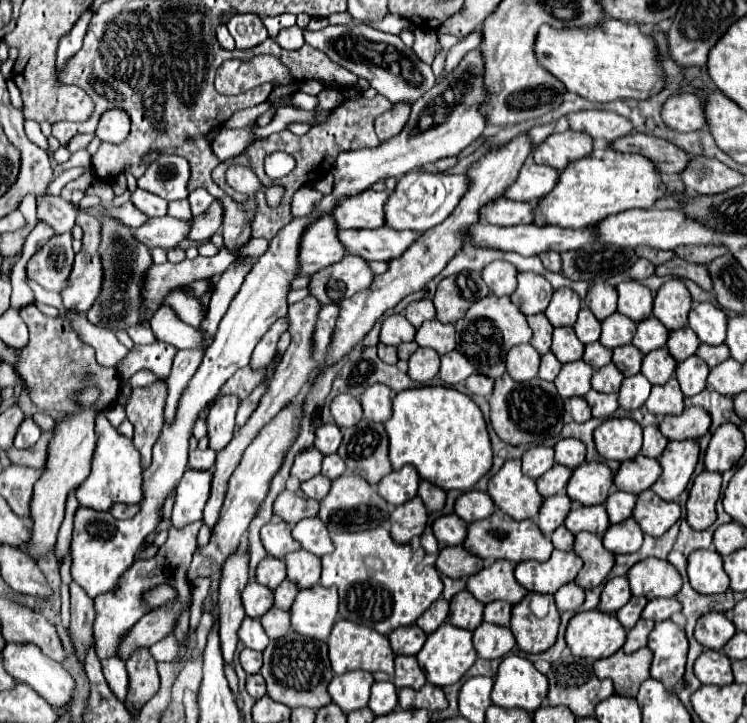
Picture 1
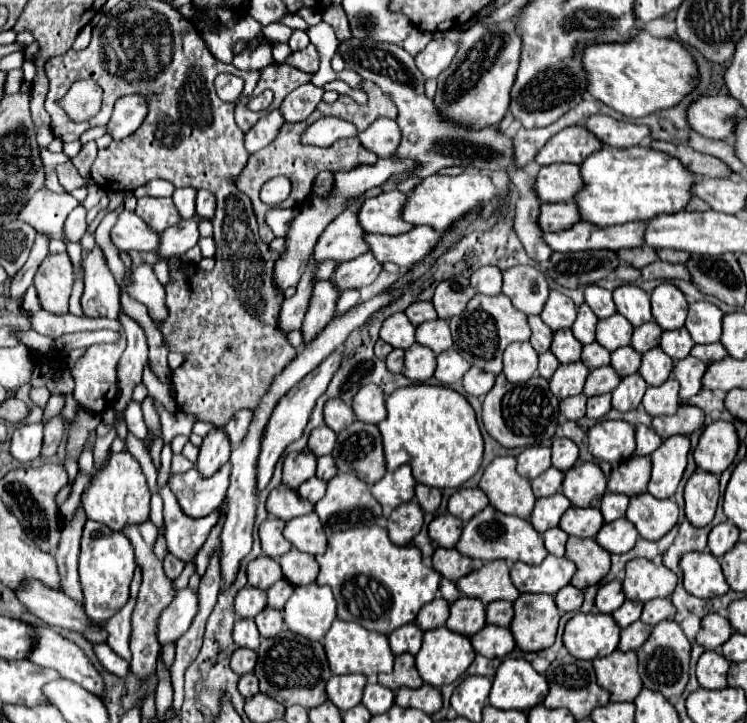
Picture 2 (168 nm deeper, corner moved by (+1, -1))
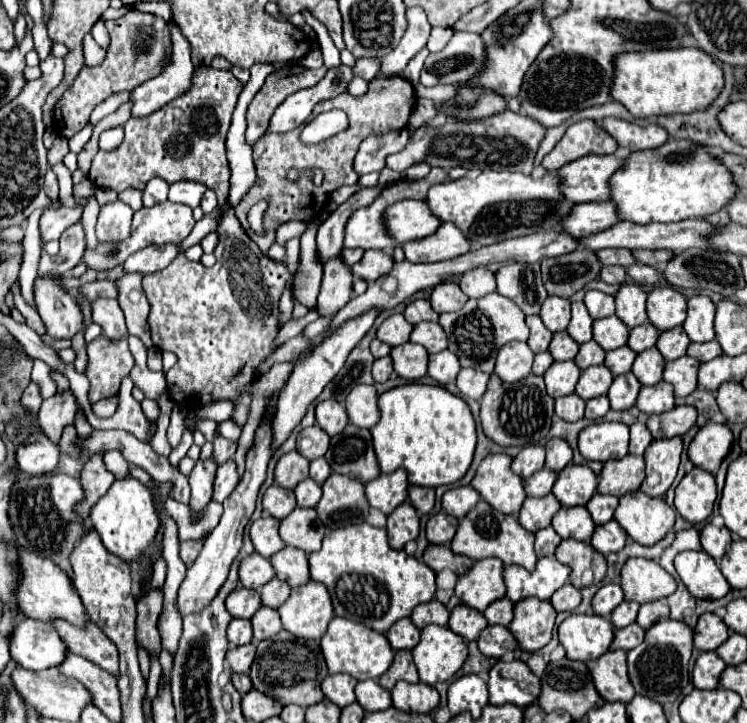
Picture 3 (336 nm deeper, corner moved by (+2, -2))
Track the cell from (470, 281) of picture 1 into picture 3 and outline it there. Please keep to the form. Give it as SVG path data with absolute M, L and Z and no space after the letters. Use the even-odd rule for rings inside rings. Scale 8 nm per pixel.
M446 281L446 283L436 285L432 291L432 297L430 297L430 303L436 309L436 313L460 311L466 301L468 301L468 297L462 293L458 283L454 283L454 281Z

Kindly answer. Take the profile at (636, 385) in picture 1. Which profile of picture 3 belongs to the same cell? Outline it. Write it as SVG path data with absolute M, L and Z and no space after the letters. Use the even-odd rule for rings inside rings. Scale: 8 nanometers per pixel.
M632 373L614 377L614 383L610 385L610 391L608 391L608 399L610 399L612 409L614 411L624 411L624 409L632 407L638 399L640 387L642 385L636 381L636 377Z

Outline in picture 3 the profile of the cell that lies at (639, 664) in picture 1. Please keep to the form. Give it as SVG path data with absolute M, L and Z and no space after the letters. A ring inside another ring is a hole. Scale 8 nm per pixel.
M622 649L608 651L602 657L588 663L590 675L594 679L594 685L598 693L606 701L622 701L628 703L636 693L628 679L626 669L626 653Z

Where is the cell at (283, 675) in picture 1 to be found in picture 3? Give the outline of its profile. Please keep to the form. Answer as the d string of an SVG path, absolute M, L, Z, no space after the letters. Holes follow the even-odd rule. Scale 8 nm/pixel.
M280 631L276 637L260 641L256 659L250 667L250 679L254 689L258 689L264 695L270 695L280 705L300 705L310 707L324 699L324 693L320 689L320 683L328 675L326 661L322 657L318 641L310 639L298 639L290 635L288 631ZM318 663L320 663L320 679L318 679Z

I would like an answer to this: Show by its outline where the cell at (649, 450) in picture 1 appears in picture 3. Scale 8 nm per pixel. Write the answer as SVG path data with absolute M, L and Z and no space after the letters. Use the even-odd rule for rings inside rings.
M634 423L630 427L630 453L644 455L646 447L652 443L652 435L644 423Z

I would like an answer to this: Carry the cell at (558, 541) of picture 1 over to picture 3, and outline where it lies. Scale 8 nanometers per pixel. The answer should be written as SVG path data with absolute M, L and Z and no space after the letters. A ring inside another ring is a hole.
M546 527L536 533L536 555L538 557L552 557L556 547L560 545L560 535L556 535L554 527Z

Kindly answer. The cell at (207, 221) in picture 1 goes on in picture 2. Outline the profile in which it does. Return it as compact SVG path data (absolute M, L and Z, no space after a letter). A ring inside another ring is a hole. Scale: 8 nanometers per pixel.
M199 216L189 218L189 220L181 220L181 226L171 226L169 230L163 230L159 236L159 246L157 246L157 254L163 260L171 260L171 258L179 258L183 256L189 248L193 248L199 240Z

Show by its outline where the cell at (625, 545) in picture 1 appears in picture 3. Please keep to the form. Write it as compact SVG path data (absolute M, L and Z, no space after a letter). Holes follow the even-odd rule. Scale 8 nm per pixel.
M612 519L604 525L598 525L594 535L592 535L592 547L596 551L600 551L602 555L608 555L608 553L616 553L620 549L624 549L626 545L626 531Z

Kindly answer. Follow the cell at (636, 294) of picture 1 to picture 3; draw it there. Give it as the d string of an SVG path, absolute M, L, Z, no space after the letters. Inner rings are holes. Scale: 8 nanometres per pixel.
M634 283L622 285L616 293L616 315L630 329L646 323L646 293Z

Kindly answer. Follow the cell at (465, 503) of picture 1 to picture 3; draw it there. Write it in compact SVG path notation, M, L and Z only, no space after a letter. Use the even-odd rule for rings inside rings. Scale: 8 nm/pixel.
M456 487L444 493L442 497L442 507L448 515L456 515L458 519L462 519L472 507L476 507L480 495L474 491L474 487Z

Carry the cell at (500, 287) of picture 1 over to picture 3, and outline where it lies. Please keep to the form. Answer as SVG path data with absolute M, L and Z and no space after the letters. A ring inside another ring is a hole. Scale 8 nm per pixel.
M476 267L472 271L466 271L460 279L460 289L468 297L484 297L492 291L496 291L496 277L486 267Z

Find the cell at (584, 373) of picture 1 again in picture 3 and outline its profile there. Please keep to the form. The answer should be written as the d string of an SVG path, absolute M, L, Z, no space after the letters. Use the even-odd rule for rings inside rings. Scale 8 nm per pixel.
M562 361L562 363L552 363L552 367L544 373L546 381L546 391L550 397L558 399L564 395L574 393L576 383L580 379L580 367L576 367L574 361Z

